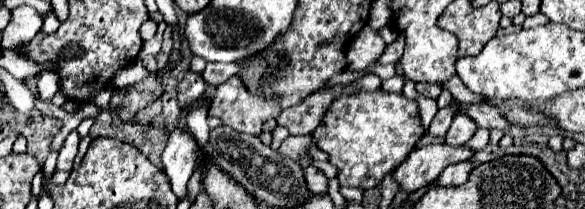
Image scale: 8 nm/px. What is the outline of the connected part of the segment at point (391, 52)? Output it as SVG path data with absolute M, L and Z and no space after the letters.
M400 31L398 38L395 40L395 42L387 46L385 52L380 57L378 62L381 65L394 64L396 67L396 72L403 72L399 62L403 54L404 44L405 44L404 32Z

